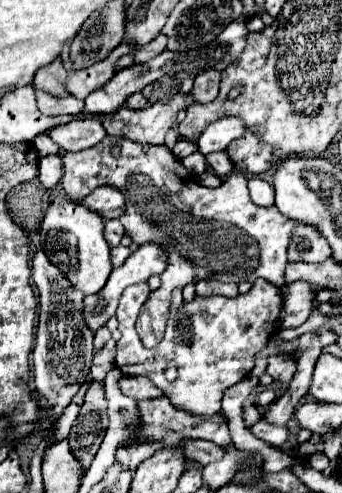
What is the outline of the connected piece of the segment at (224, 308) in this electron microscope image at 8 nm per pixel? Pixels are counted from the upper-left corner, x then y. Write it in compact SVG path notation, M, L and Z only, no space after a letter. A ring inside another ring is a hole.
M258 279L252 289L246 293L246 295L238 295L234 299L230 297L220 297L220 295L212 295L212 297L194 297L194 301L190 303L182 303L180 307L170 307L170 317L168 317L168 325L166 325L166 335L164 339L160 341L158 347L154 349L144 349L142 353L138 351L138 357L134 357L134 347L132 347L132 333L136 333L134 329L134 323L136 323L136 317L138 317L138 311L140 307L146 303L150 295L150 287L148 283L136 283L132 287L128 287L122 297L120 297L120 305L118 305L118 311L116 311L116 317L120 321L118 329L122 331L122 339L116 343L118 345L118 351L116 351L116 365L120 367L122 373L128 375L128 367L132 367L134 363L144 363L148 373L146 375L164 375L164 365L166 361L174 361L176 363L176 369L178 369L178 379L174 383L168 383L166 387L160 387L164 389L164 393L168 393L172 405L176 405L178 409L184 409L192 415L212 415L216 411L220 411L220 399L222 399L222 393L236 385L238 381L242 381L244 377L248 377L248 373L252 371L254 367L254 355L260 353L268 339L278 331L278 315L282 311L282 291L278 287L274 287L272 283L264 281L264 279ZM124 349L124 355L120 359L120 351Z

